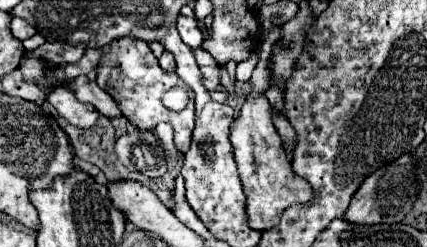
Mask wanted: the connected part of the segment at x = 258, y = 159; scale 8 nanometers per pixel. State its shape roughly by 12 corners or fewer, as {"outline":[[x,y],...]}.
{"outline":[[258,48],[250,96],[230,142],[246,194],[248,226],[270,230],[292,204],[312,204],[294,174],[264,92],[268,52]]}

